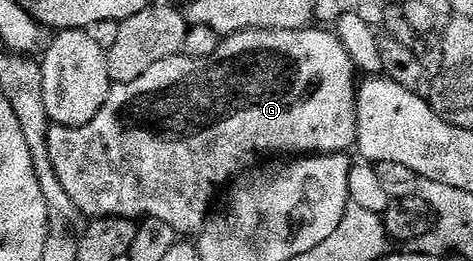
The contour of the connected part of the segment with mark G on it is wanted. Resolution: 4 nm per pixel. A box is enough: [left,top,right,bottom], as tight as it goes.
[47,28,359,235]

